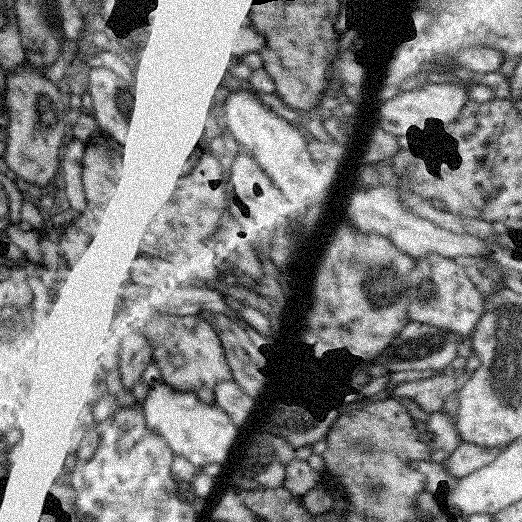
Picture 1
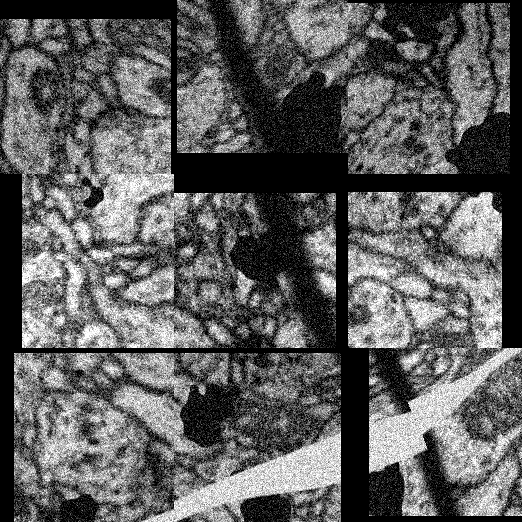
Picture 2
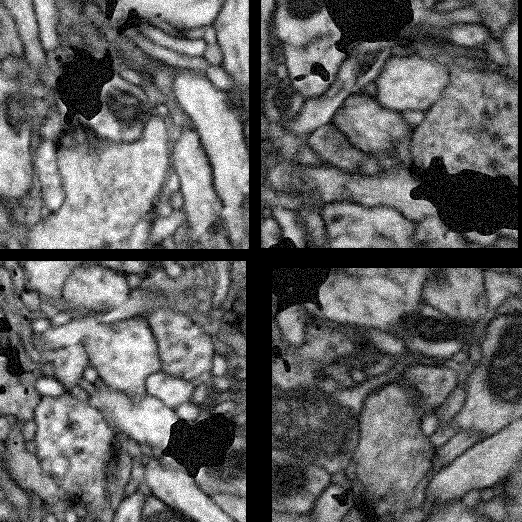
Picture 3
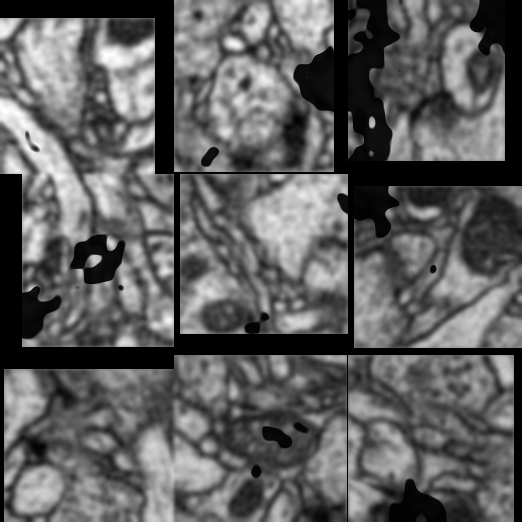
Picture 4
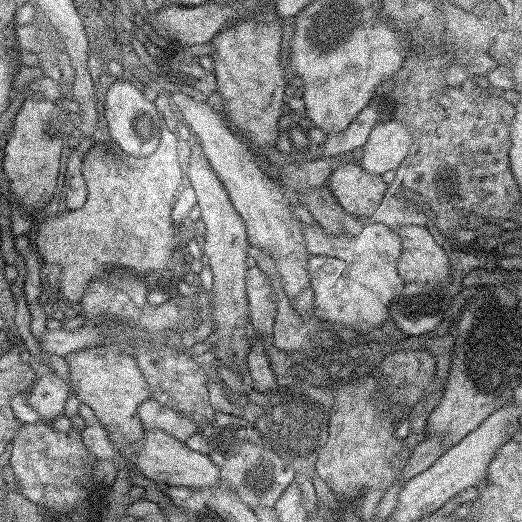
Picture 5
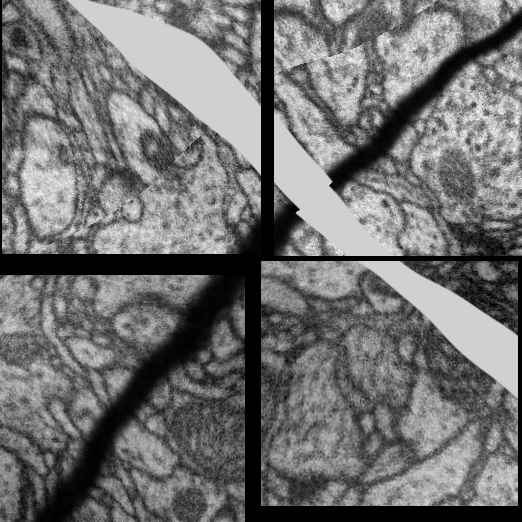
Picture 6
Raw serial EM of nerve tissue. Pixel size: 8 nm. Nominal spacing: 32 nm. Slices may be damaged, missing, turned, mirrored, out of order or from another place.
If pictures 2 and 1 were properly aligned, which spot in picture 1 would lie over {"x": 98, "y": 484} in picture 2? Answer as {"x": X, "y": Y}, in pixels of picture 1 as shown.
{"x": 129, "y": 505}

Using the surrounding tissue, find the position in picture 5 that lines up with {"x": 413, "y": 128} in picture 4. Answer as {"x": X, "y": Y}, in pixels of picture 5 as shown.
{"x": 84, "y": 164}

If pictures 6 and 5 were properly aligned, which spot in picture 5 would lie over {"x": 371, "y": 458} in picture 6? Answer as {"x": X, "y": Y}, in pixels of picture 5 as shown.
{"x": 403, "y": 461}

